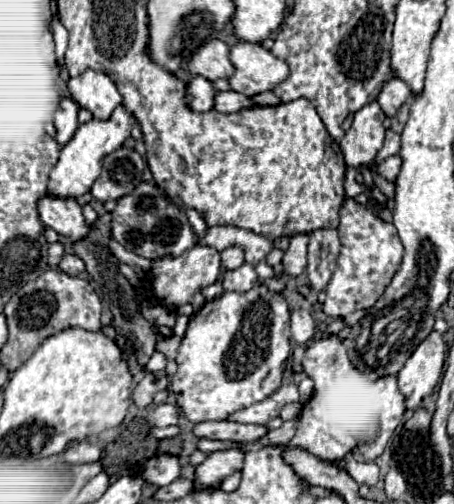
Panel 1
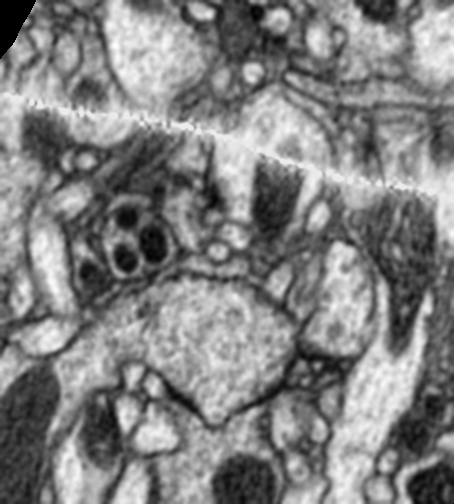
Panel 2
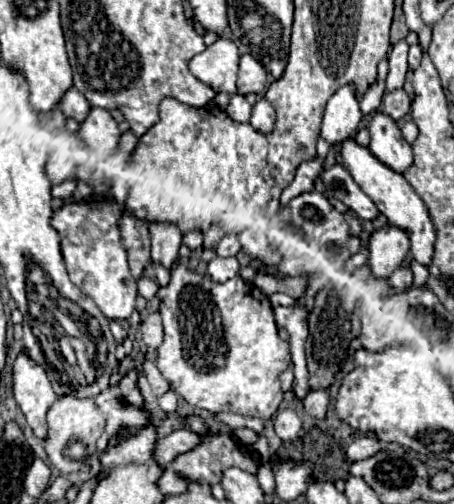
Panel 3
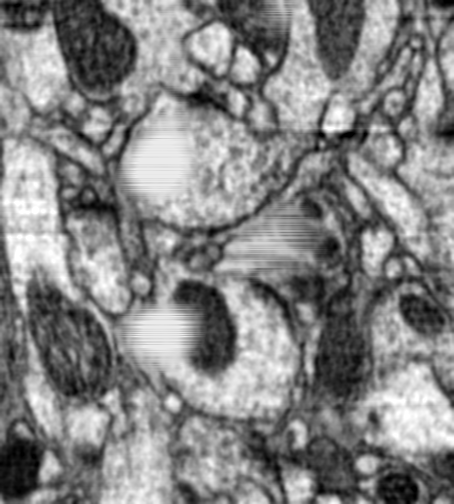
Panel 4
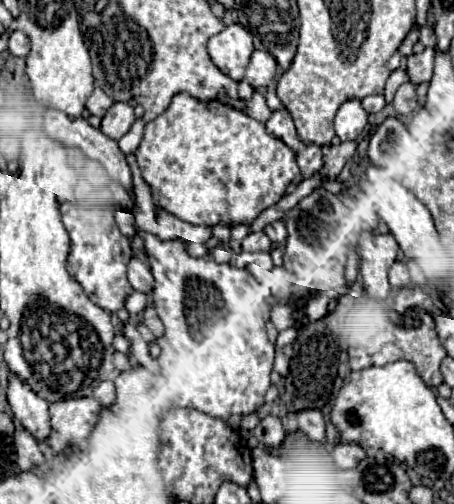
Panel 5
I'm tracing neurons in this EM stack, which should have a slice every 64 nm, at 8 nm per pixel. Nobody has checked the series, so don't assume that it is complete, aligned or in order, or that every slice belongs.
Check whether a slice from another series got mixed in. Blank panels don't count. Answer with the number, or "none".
none

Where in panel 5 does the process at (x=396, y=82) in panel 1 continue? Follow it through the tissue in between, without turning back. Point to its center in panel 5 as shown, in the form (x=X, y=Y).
(x=98, y=104)

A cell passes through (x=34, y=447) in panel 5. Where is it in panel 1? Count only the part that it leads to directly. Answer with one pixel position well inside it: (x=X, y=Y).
(x=395, y=486)

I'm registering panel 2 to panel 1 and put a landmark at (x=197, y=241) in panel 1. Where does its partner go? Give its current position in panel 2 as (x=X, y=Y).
(x=182, y=251)

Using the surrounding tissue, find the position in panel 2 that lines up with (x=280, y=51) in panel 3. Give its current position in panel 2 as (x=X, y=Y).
(x=90, y=417)

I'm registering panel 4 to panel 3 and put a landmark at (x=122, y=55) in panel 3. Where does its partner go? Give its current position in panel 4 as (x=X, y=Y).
(x=115, y=42)

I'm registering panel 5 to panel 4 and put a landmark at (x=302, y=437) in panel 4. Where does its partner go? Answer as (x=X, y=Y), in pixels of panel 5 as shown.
(x=275, y=431)

